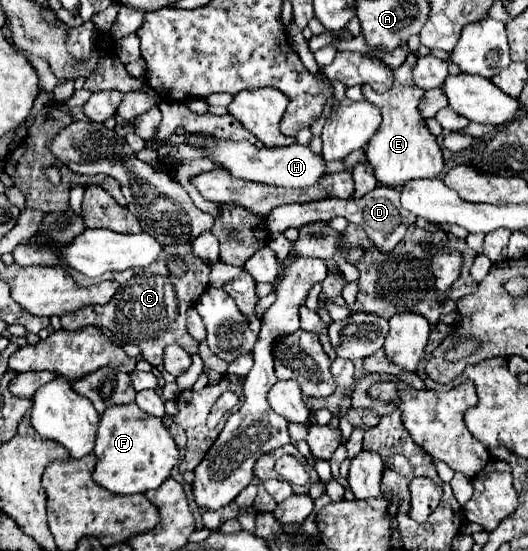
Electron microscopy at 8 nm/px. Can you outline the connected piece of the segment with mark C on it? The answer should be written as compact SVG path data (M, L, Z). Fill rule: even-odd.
M165 246L165 252L181 254L185 262L189 264L189 270L183 278L175 278L171 274L151 274L149 270L125 270L125 272L106 272L104 280L117 280L119 292L113 296L113 300L105 306L85 306L73 314L61 316L61 324L65 330L79 330L83 326L95 324L97 328L107 328L115 336L123 338L129 344L137 344L145 356L145 360L151 366L159 366L163 362L163 350L169 344L181 346L191 356L197 354L197 340L193 340L185 328L185 312L189 306L193 306L199 296L209 288L209 264L197 266L199 262L191 254L191 246L179 248L179 246ZM139 272L139 274L135 274Z

